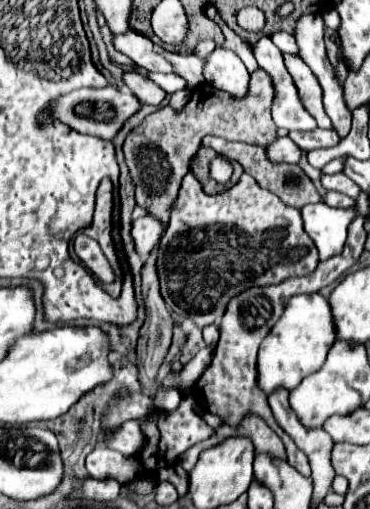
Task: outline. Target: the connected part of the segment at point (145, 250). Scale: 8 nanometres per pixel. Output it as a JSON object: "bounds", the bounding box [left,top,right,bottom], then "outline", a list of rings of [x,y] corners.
{"bounds":[132,214,166,258],"outline":[[[146,214],[132,222],[132,236],[136,242],[136,250],[142,258],[146,258],[156,248],[162,238],[162,232],[166,232],[164,224],[152,214]]]}

